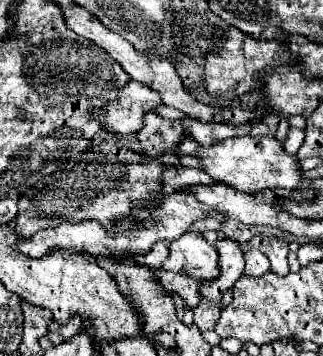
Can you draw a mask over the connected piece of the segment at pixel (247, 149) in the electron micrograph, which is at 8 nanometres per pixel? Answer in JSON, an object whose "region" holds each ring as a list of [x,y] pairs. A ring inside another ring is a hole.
{"region":[[[273,136],[227,138],[209,148],[199,148],[193,156],[199,158],[201,170],[205,170],[215,182],[237,188],[239,192],[257,194],[261,190],[273,190],[273,188],[295,190],[301,186],[299,158],[287,154],[283,144]]]}

